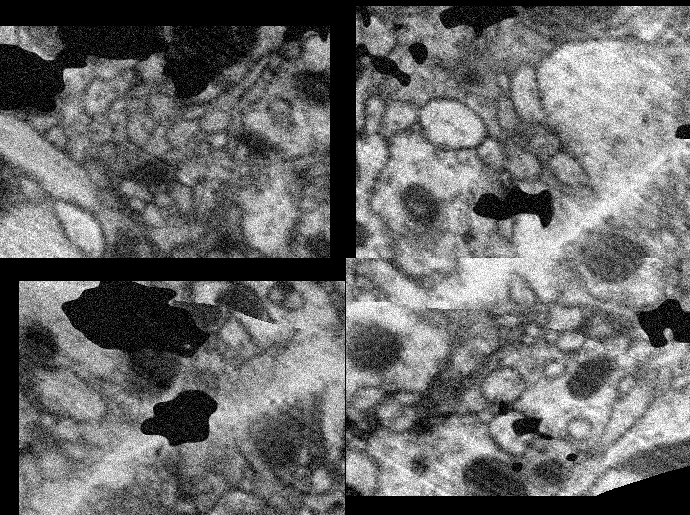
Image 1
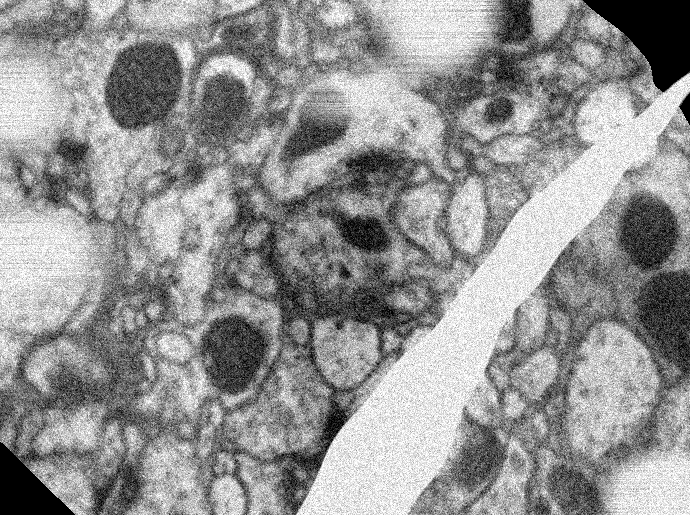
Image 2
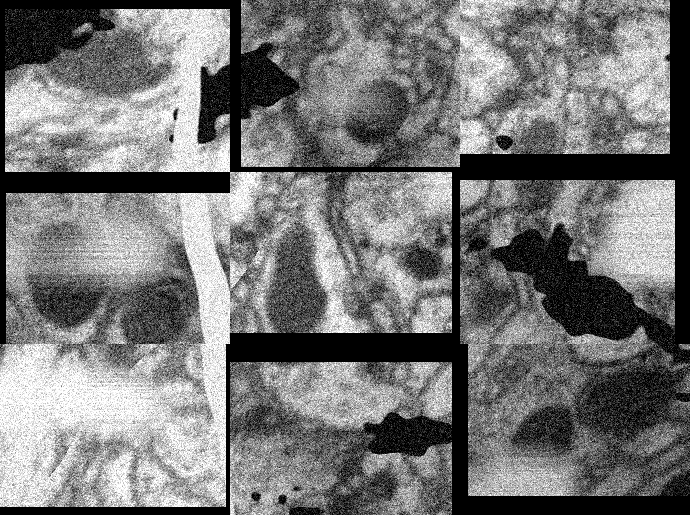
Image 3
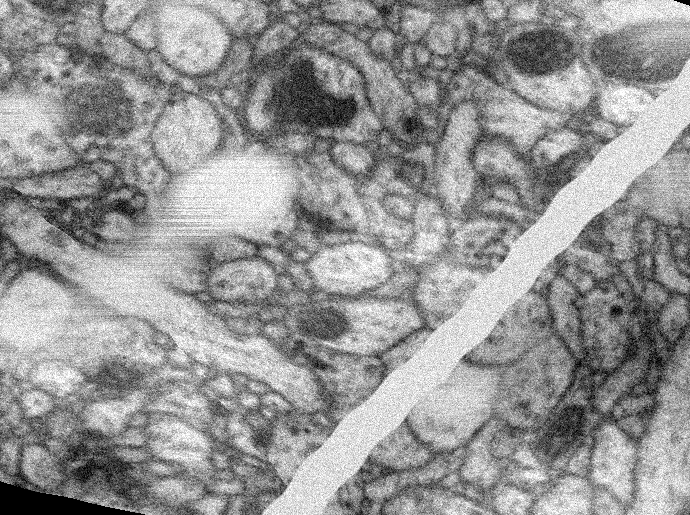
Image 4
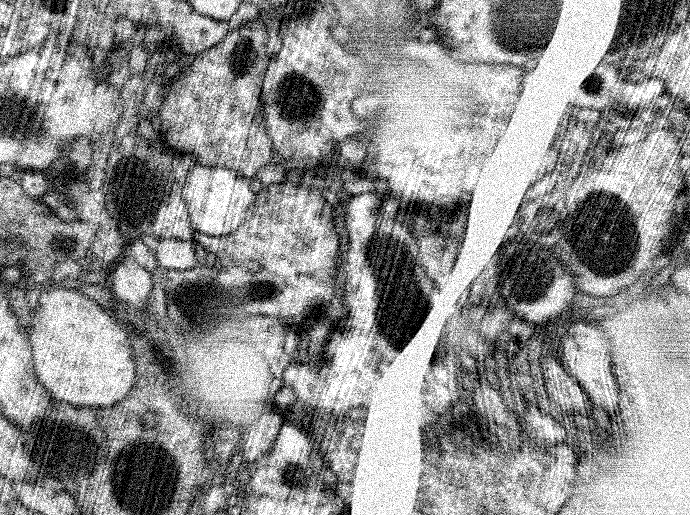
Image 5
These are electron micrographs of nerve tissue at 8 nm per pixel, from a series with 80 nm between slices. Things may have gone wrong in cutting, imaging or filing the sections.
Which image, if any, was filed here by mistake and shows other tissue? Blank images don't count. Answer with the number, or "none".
4

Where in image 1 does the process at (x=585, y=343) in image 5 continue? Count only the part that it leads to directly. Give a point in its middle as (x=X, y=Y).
(x=82, y=227)

